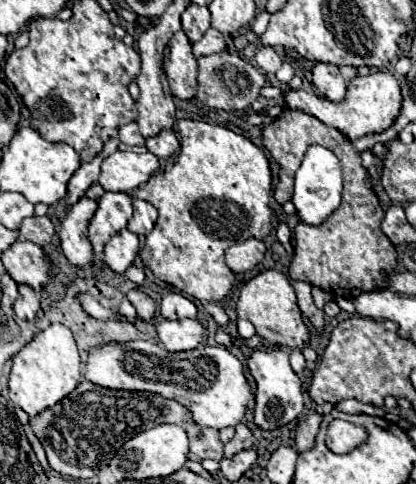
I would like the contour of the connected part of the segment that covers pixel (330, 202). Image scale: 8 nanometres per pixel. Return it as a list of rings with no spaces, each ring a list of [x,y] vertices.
[[[311,146],[305,152],[305,158],[295,174],[295,192],[293,192],[293,204],[297,210],[297,216],[305,224],[319,226],[329,214],[333,214],[341,204],[341,190],[343,190],[343,172],[339,166],[337,156],[321,146]]]

